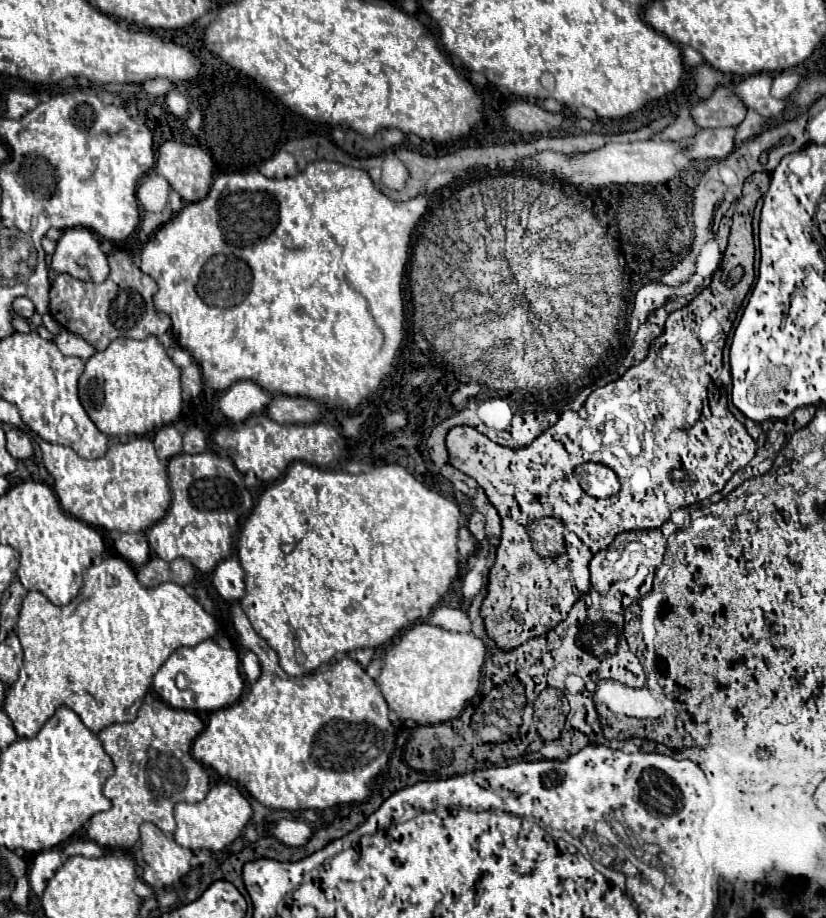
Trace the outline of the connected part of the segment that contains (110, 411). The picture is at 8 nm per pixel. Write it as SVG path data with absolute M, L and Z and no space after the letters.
M120 337L88 359L78 383L78 395L84 411L104 435L144 437L180 417L180 369L156 337L144 341Z

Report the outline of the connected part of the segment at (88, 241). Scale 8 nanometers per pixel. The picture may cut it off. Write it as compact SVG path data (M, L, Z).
M74 227L62 231L50 267L80 281L102 283L108 277L108 261L92 231Z

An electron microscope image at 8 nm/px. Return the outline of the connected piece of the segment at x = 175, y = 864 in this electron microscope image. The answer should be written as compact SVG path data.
M140 825L140 843L146 861L144 881L154 889L164 889L190 871L190 859L194 853L186 847L180 847L156 825Z

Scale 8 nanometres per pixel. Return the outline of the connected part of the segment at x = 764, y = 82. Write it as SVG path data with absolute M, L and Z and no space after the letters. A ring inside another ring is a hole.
M760 73L760 75L752 75L746 77L744 81L740 81L738 85L734 85L736 95L750 107L756 109L758 113L764 113L766 117L770 115L778 115L786 109L788 101L784 99L776 99L770 95L770 87L772 87L772 73Z

